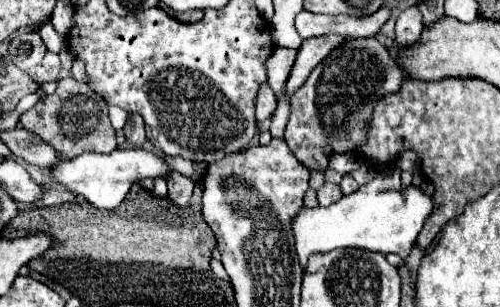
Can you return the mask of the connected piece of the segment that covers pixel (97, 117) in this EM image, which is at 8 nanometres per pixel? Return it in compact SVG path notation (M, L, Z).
M66 76L62 80L58 80L58 88L54 94L50 96L44 96L34 108L30 108L28 112L24 112L20 116L20 122L26 130L38 134L46 144L50 144L58 154L60 154L60 160L70 160L70 158L76 158L78 154L84 154L84 152L112 152L116 150L118 142L116 142L116 130L112 128L110 120L108 120L108 104L102 96L94 94L88 84L84 82L78 82L74 80L72 76Z

